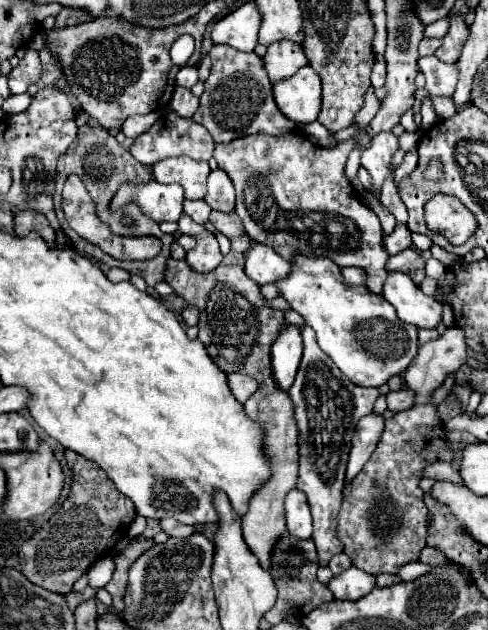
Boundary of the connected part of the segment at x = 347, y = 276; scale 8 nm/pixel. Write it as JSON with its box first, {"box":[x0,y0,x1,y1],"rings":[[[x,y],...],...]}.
{"box":[343,267,367,285],"rings":[[[345,267],[343,271],[343,281],[347,285],[363,285],[363,279],[367,277],[365,271],[359,271],[359,267]]]}

